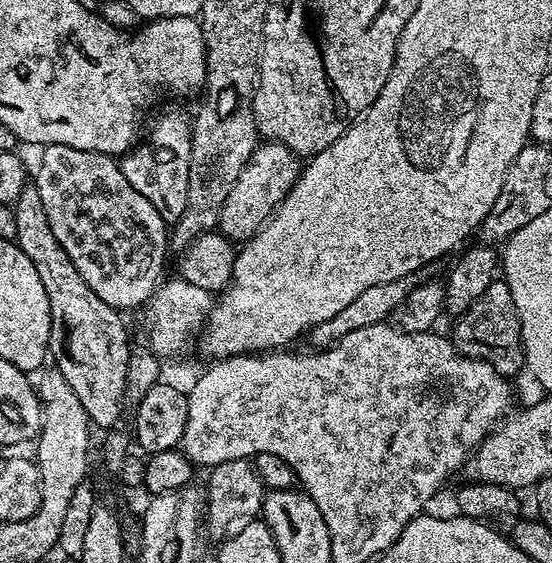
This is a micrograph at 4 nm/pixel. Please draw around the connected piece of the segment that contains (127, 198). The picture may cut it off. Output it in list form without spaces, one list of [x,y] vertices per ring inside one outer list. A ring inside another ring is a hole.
[[[68,146],[42,147],[39,158],[39,171],[34,171],[33,184],[41,196],[41,204],[45,204],[45,216],[49,216],[49,228],[53,228],[53,236],[57,236],[61,248],[69,252],[69,260],[81,272],[81,280],[105,300],[115,310],[128,312],[136,306],[142,307],[155,292],[157,283],[164,277],[163,261],[169,255],[169,226],[163,218],[125,180],[123,170],[118,161],[110,154],[85,152]],[[147,270],[147,278],[139,278]]]

